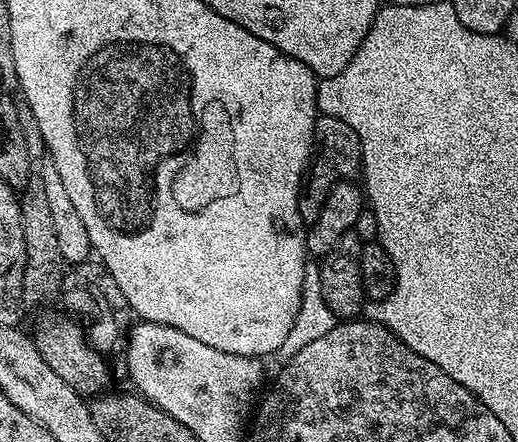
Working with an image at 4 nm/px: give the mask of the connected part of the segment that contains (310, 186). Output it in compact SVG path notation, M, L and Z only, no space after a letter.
M318 115L313 131L313 151L309 157L309 166L301 181L299 194L299 214L306 225L319 218L319 210L323 210L323 202L327 194L339 182L353 180L361 176L361 139L347 122L337 116Z

